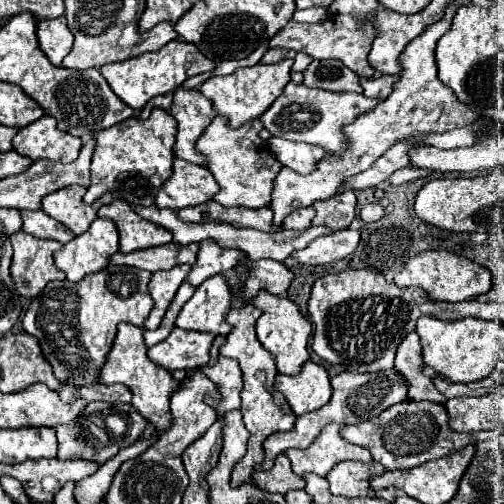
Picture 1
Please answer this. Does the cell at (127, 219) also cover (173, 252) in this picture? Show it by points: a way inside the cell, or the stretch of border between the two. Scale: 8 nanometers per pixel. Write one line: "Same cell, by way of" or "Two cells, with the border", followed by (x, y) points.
Two cells, with the border (119, 252), (125, 254), (133, 253), (140, 249), (167, 245), (173, 240)

